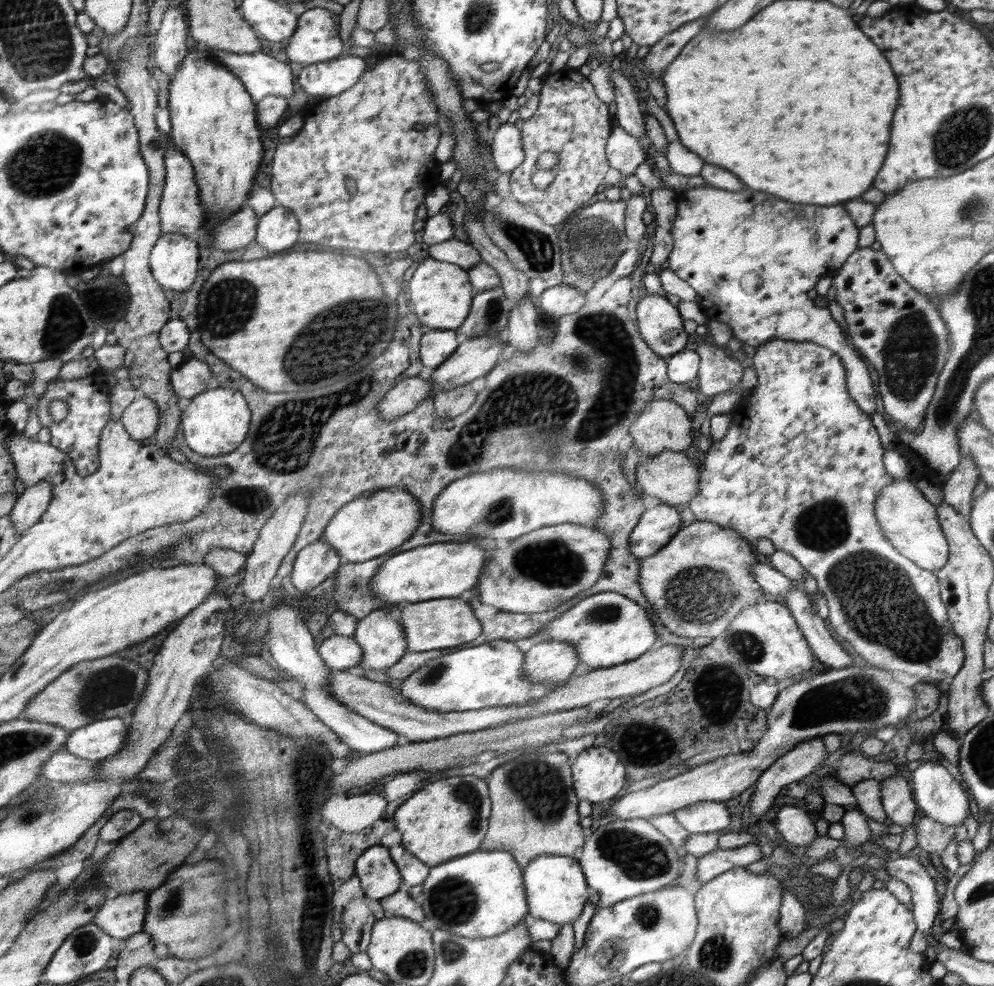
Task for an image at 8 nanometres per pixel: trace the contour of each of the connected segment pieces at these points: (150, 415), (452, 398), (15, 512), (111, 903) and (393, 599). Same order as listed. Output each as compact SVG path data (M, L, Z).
M138 394L120 417L126 432L139 442L145 438L154 437L159 425L158 405L148 398Z
M471 384L456 386L448 392L438 392L433 396L435 414L439 417L455 417L466 412L475 402L476 395Z
M46 481L34 487L26 487L25 491L17 497L9 515L18 534L30 529L40 520L40 517L47 511L52 495L53 484Z
M134 891L108 898L92 922L115 939L126 940L129 936L136 935L144 930L149 893Z
M445 542L430 544L400 552L384 562L371 582L373 595L384 602L385 607L399 609L400 602L425 602L432 598L451 599L467 596L477 586L484 570L488 551L477 543Z

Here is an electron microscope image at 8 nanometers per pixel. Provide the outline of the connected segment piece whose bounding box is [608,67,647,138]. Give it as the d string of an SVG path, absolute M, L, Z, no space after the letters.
M610 67L608 74L612 88L614 88L614 104L616 104L615 116L619 127L628 134L640 138L646 134L647 128L644 122L644 110L640 102L639 94L634 91L630 81L620 71L614 71Z

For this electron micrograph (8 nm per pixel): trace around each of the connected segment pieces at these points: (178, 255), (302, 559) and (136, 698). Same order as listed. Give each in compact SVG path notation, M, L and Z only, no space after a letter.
M162 233L149 257L149 265L158 285L169 295L193 287L198 260L200 254L194 237L188 240L184 235Z
M326 541L309 544L293 564L292 584L305 596L316 593L315 588L339 569L340 557Z
M116 653L101 659L83 660L30 699L21 718L55 724L69 733L97 720L114 717L127 719L140 702L148 680L149 670Z

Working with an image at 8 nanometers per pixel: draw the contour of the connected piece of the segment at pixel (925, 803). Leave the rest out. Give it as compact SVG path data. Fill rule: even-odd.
M928 761L911 773L913 796L920 812L948 826L956 827L963 824L966 816L970 814L968 796L961 787L960 782L954 779L948 769L936 764L934 761Z

